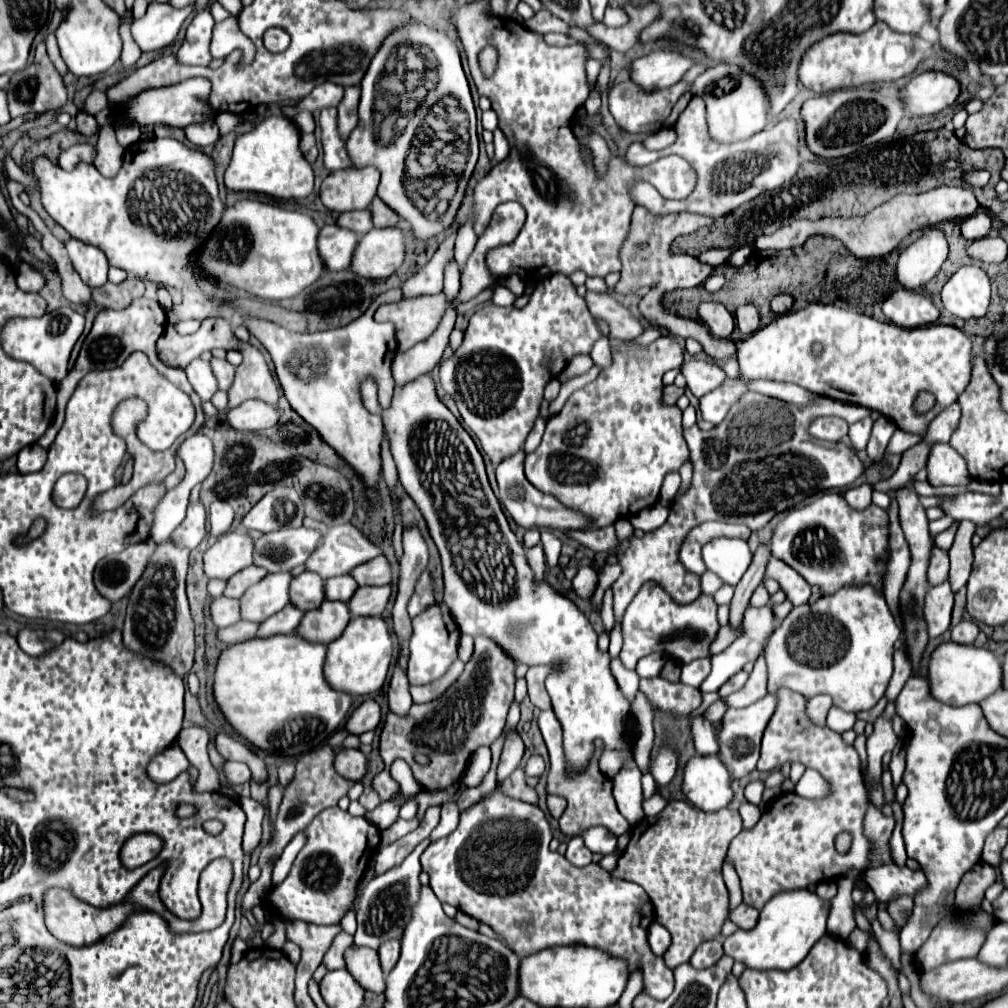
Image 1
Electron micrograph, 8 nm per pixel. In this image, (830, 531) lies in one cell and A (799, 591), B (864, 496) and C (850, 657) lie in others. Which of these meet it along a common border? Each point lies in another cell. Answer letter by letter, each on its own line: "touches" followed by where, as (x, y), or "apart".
A: touches (795, 570)
B: touches (851, 505)
C: touches (854, 584)

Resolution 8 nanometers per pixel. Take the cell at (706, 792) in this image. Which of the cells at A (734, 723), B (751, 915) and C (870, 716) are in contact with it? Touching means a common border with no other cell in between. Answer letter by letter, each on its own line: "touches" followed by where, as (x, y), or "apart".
A: touches (724, 766)
B: apart
C: apart

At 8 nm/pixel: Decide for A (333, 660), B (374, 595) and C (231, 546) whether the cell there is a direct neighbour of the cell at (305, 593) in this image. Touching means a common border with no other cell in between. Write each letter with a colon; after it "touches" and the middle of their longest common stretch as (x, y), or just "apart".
A: apart
B: apart
C: apart

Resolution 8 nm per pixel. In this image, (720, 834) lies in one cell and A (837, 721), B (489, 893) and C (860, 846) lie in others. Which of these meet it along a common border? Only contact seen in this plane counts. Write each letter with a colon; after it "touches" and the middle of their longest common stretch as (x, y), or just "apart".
A: apart
B: touches (638, 885)
C: touches (730, 842)

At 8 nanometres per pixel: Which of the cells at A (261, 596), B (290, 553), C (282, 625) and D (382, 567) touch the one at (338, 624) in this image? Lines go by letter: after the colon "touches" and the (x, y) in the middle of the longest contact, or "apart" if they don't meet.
A: apart
B: apart
C: touches (300, 622)
D: apart

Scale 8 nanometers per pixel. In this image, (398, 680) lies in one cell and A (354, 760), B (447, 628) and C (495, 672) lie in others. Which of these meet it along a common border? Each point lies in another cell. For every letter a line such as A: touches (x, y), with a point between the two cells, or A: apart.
A: apart
B: touches (407, 677)
C: touches (401, 714)

